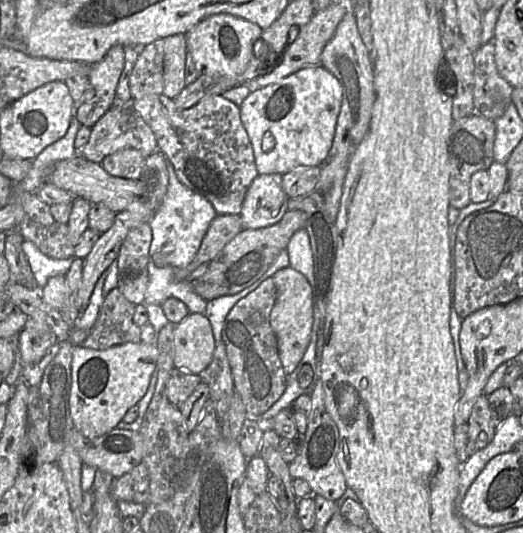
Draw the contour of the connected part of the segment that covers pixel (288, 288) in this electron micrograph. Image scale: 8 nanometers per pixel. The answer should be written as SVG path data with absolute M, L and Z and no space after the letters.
M291 266L273 275L277 299L270 314L270 324L277 338L279 358L287 375L291 374L303 358L311 340L314 321L313 289L306 277Z

